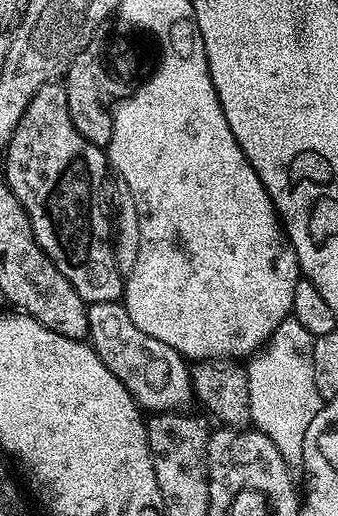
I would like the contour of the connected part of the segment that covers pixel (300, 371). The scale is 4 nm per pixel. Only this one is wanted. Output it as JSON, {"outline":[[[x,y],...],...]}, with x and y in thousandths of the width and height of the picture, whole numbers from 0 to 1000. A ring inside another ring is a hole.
{"outline":[[[855,612],[843,624],[822,628],[822,636],[811,636],[793,661],[743,688],[728,709],[740,736],[743,824],[754,831],[772,833],[787,845],[799,845],[799,853],[811,853],[811,868],[822,868],[822,876],[834,876],[834,891],[858,907],[896,905],[893,860],[905,860],[905,829],[917,829],[929,806],[941,806],[953,785],[941,748],[929,744],[926,661],[929,649],[905,643],[905,636],[893,636],[893,628],[882,628],[873,616]]]}

